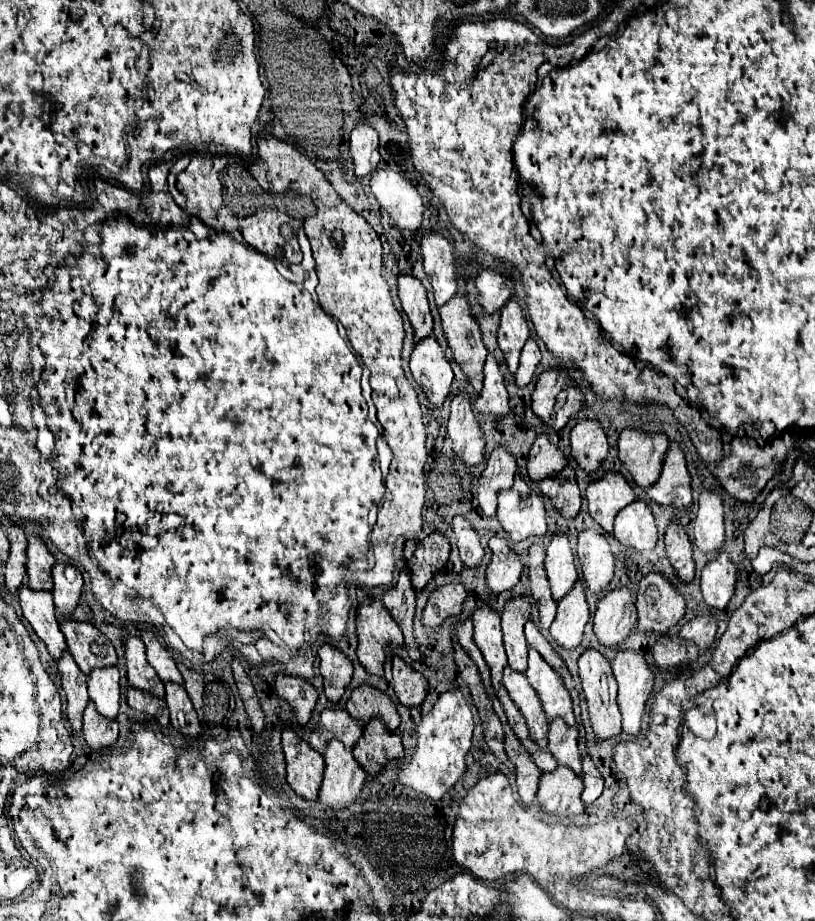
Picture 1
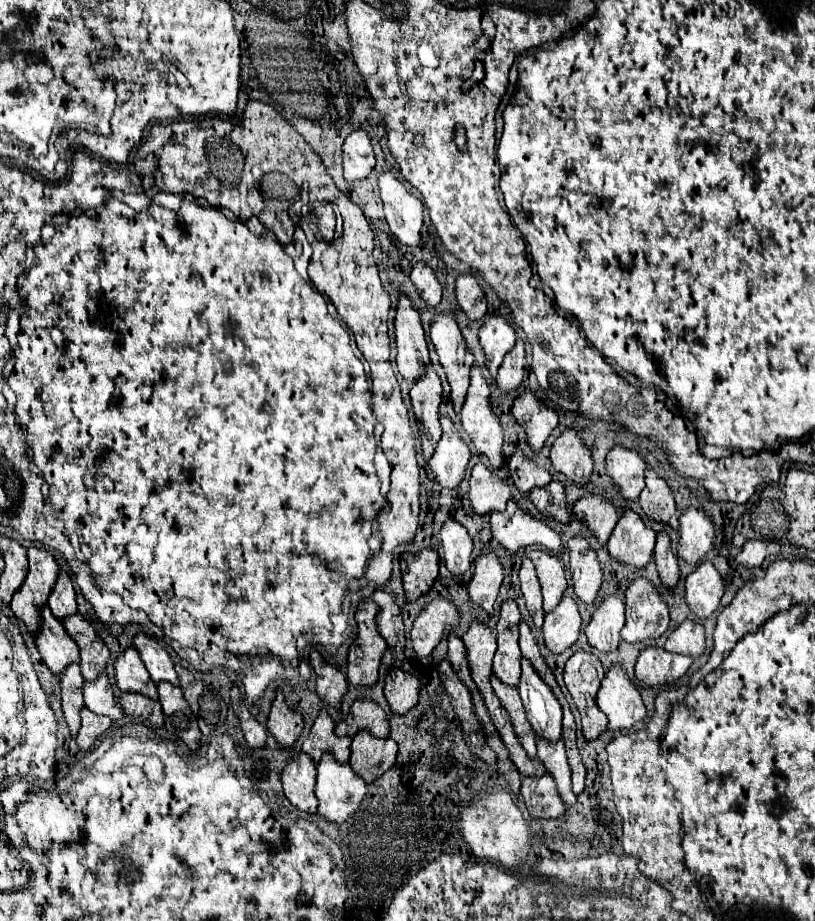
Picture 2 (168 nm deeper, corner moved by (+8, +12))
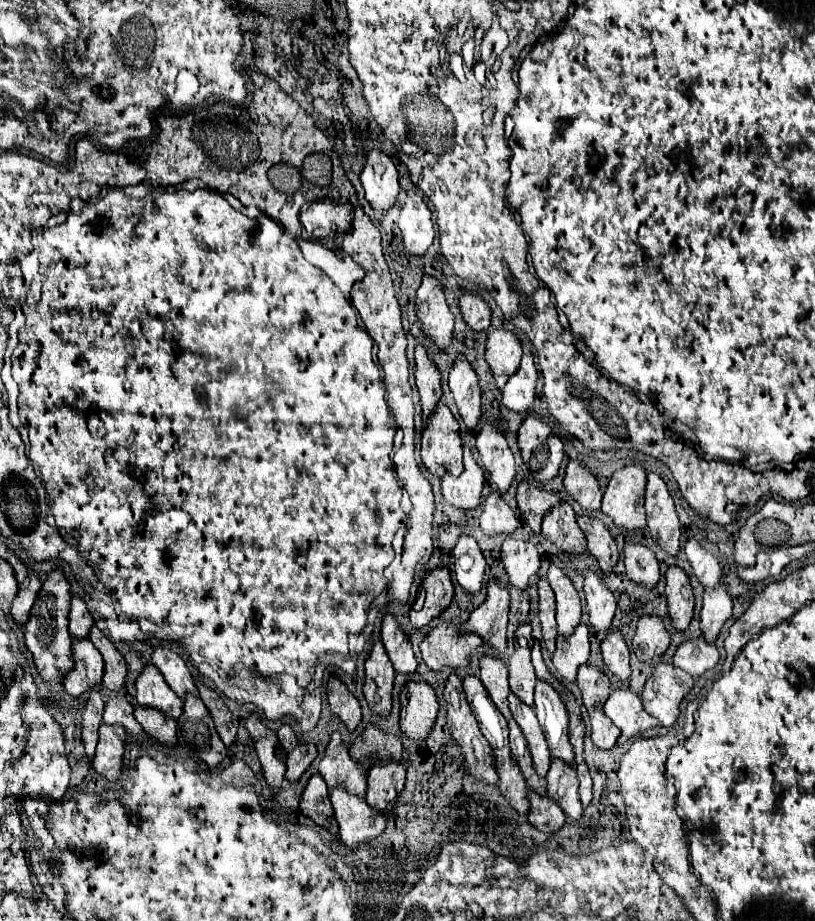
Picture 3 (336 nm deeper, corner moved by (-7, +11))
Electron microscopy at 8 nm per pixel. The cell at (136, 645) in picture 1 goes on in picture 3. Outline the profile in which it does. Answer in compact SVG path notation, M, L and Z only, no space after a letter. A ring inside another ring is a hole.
M147 664L137 678L137 702L141 706L159 710L173 720L177 720L183 712L183 700L179 700L175 692L167 688L163 676L159 676L151 664Z

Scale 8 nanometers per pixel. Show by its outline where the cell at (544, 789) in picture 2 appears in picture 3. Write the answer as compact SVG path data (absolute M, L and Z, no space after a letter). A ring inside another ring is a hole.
M529 792L527 800L529 800L527 822L531 826L535 826L537 830L551 834L551 832L557 832L565 824L563 810L557 804L551 804L551 800L539 798L539 796L535 796L535 792Z

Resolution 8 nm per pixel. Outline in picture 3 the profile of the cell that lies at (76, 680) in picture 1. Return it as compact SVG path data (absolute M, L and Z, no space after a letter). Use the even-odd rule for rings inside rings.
M93 688L89 692L89 700L83 710L83 744L85 744L85 752L87 752L89 762L93 760L93 754L95 754L97 732L103 722L103 708L105 708L105 702L101 698L101 692L97 688Z

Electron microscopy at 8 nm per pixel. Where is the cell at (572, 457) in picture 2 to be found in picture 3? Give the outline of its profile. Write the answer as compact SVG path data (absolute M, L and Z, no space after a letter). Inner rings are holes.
M569 462L563 486L567 494L585 510L595 512L601 506L601 490L597 478L579 462Z

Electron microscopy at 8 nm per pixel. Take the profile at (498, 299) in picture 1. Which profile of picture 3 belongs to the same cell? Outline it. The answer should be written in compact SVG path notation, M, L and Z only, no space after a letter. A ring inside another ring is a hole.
M463 294L459 298L459 310L467 326L475 332L483 332L491 326L491 310L483 298L477 294Z

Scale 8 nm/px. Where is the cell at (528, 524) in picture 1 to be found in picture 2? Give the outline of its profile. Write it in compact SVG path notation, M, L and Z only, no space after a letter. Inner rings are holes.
M514 497L508 499L506 511L490 513L492 537L504 545L510 553L516 553L528 545L544 545L550 551L562 549L562 539L544 521L538 521L528 511L524 511Z

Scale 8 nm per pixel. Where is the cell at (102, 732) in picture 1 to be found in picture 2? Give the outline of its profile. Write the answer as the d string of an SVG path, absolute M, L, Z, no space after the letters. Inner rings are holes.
M82 707L80 717L82 717L82 727L76 735L76 741L78 741L80 749L90 749L92 743L110 727L112 721L108 717L98 717L96 713L88 711L86 707Z

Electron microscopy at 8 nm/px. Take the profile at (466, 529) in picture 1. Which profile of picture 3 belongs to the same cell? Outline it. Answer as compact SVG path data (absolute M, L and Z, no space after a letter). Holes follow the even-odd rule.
M473 536L459 538L457 546L453 548L453 566L455 566L455 580L467 594L481 592L485 558Z

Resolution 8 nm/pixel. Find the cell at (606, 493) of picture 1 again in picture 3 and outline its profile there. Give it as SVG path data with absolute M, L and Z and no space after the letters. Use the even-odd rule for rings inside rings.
M579 516L577 524L579 524L581 532L585 534L587 550L591 554L591 558L597 562L601 572L611 572L617 564L617 544L615 544L609 528L603 522L593 520L589 516Z

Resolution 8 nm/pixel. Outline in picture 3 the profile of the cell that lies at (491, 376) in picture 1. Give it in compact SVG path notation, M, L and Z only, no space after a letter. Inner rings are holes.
M485 424L485 428L477 434L477 450L491 482L501 494L505 494L515 478L513 452L509 450L505 436L501 432L493 432L491 424Z

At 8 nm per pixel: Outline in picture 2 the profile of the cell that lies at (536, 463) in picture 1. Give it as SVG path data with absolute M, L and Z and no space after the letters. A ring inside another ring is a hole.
M514 453L508 461L508 469L522 493L528 493L532 487L544 487L552 481L552 473L536 465L526 453Z

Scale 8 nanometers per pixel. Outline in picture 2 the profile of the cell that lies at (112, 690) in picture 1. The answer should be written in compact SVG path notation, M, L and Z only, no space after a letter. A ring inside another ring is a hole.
M102 671L96 681L84 683L84 703L96 715L106 715L110 719L122 717L122 709L114 701L114 693L106 671Z

